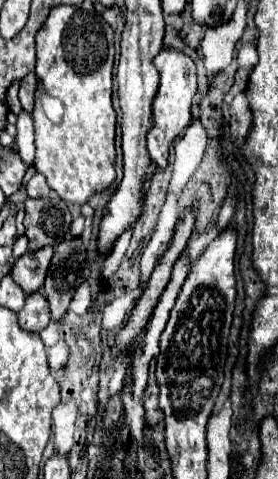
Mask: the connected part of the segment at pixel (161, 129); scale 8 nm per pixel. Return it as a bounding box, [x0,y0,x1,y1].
[148,48,196,168]

